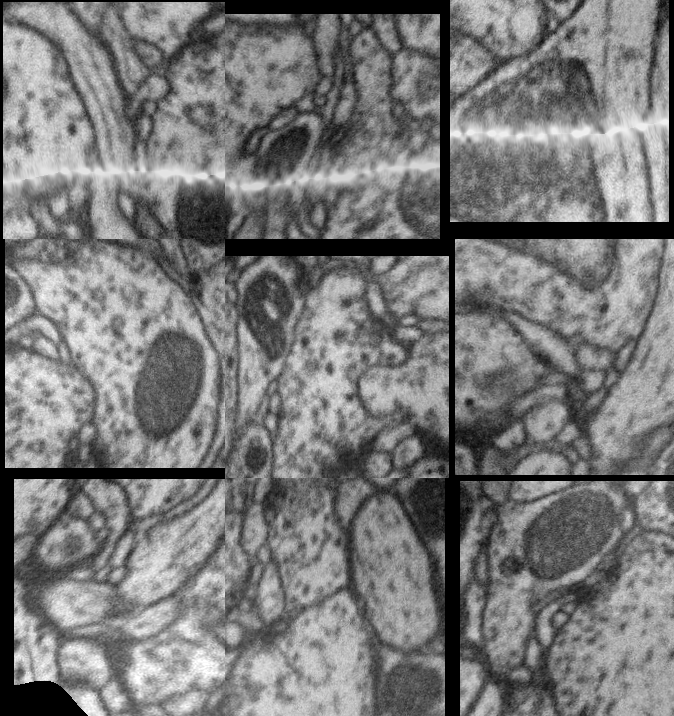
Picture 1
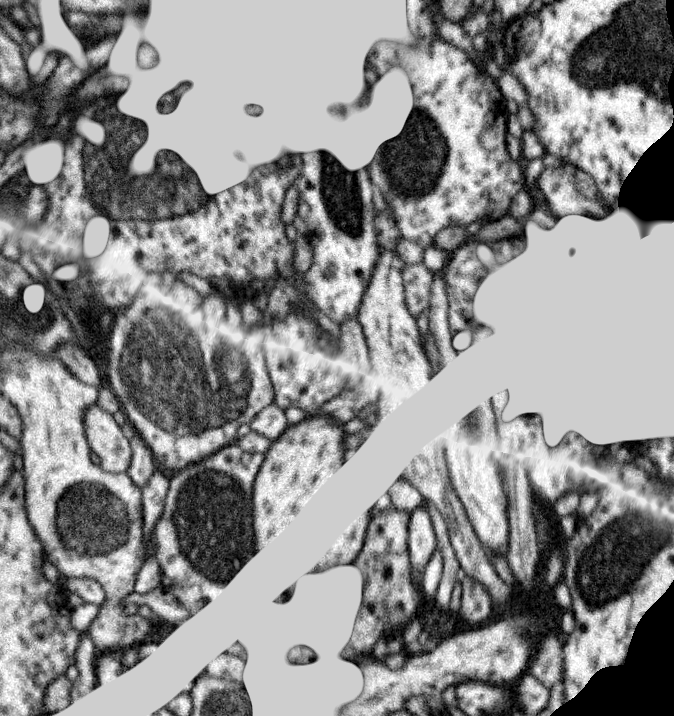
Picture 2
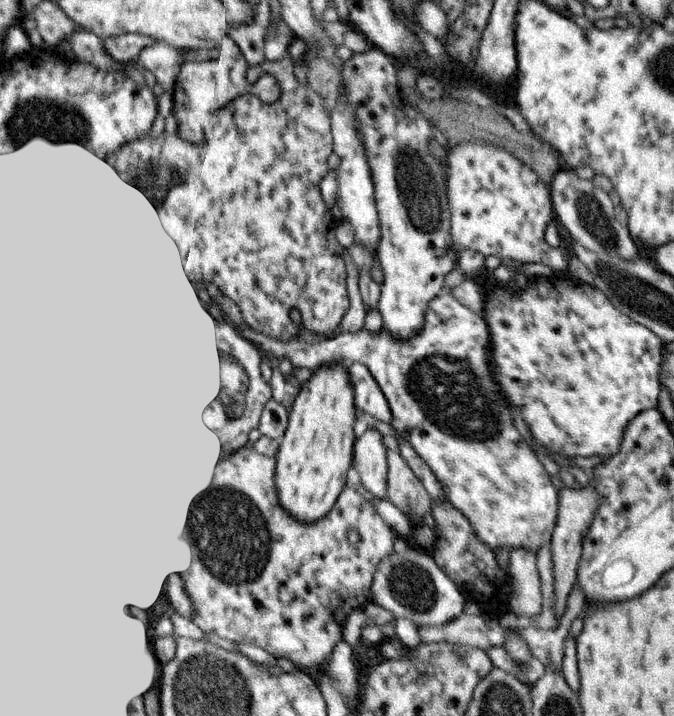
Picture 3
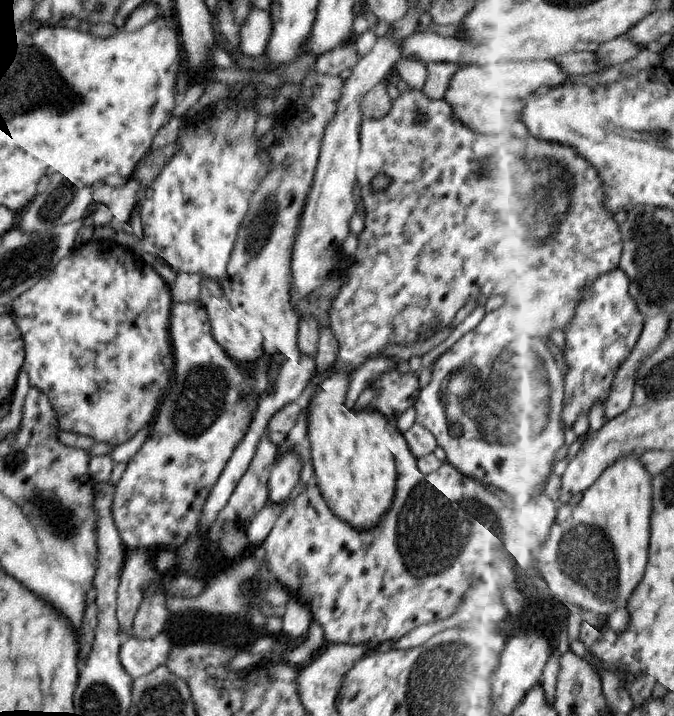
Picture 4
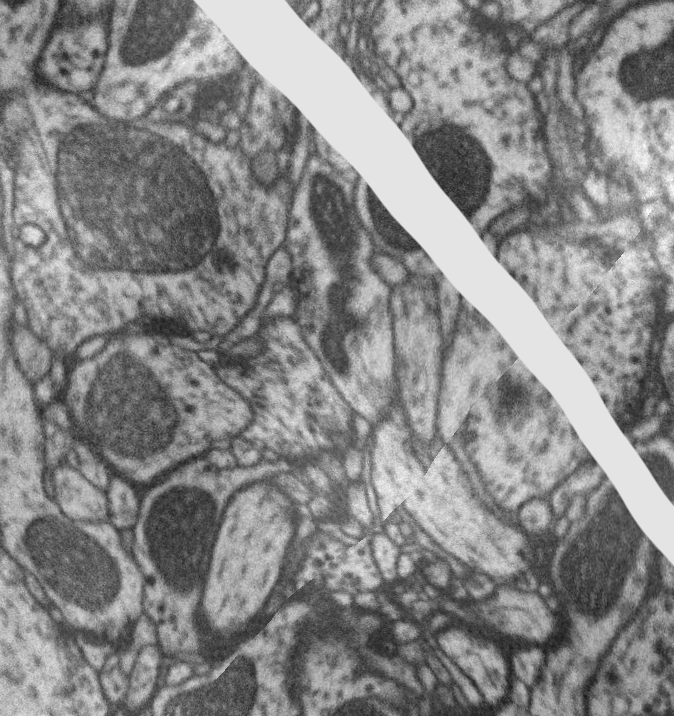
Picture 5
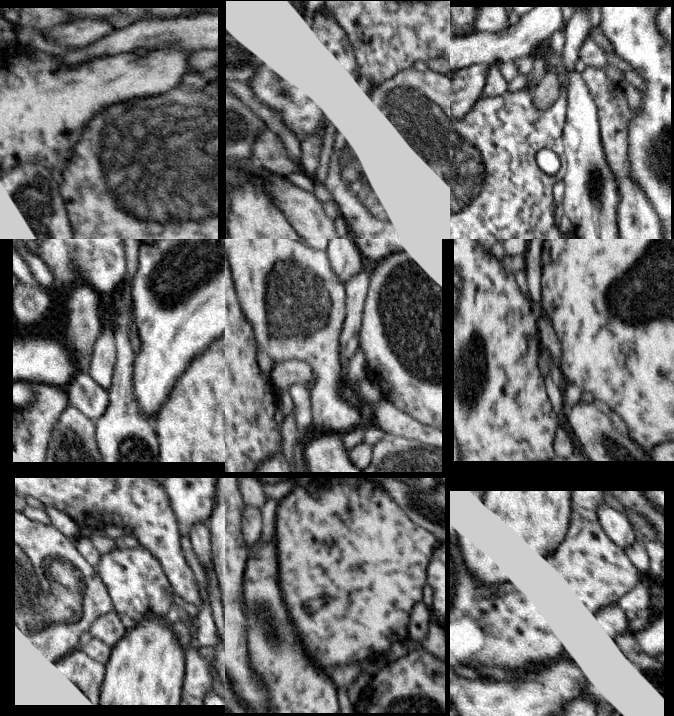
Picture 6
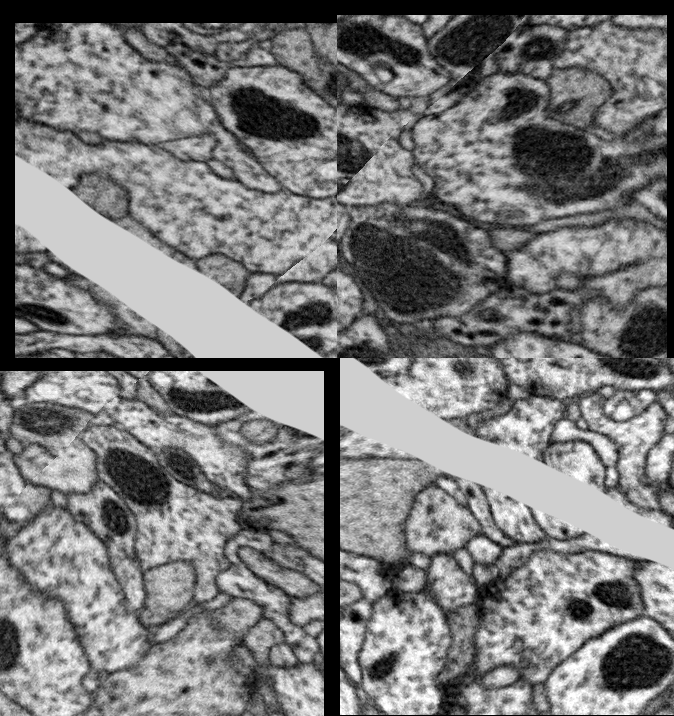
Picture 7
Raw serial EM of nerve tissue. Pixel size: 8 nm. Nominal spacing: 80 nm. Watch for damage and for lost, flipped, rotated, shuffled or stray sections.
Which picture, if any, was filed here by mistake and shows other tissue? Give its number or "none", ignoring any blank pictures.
7

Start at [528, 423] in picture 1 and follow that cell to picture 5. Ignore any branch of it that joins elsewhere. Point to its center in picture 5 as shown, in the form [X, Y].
[90, 464]

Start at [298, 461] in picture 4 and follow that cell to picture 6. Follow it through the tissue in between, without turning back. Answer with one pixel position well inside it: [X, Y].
[616, 525]

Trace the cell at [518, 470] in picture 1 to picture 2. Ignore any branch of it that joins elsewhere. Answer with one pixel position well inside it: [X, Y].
[106, 440]

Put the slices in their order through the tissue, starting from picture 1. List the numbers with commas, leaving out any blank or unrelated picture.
1, 5, 2, 6, 4, 3

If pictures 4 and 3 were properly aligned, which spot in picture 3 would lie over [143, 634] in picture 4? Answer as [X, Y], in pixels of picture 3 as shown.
[518, 644]

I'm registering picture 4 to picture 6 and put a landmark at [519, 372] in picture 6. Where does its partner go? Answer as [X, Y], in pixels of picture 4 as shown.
[183, 174]

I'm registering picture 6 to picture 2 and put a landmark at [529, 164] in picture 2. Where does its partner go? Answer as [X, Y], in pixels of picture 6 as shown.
[564, 401]

